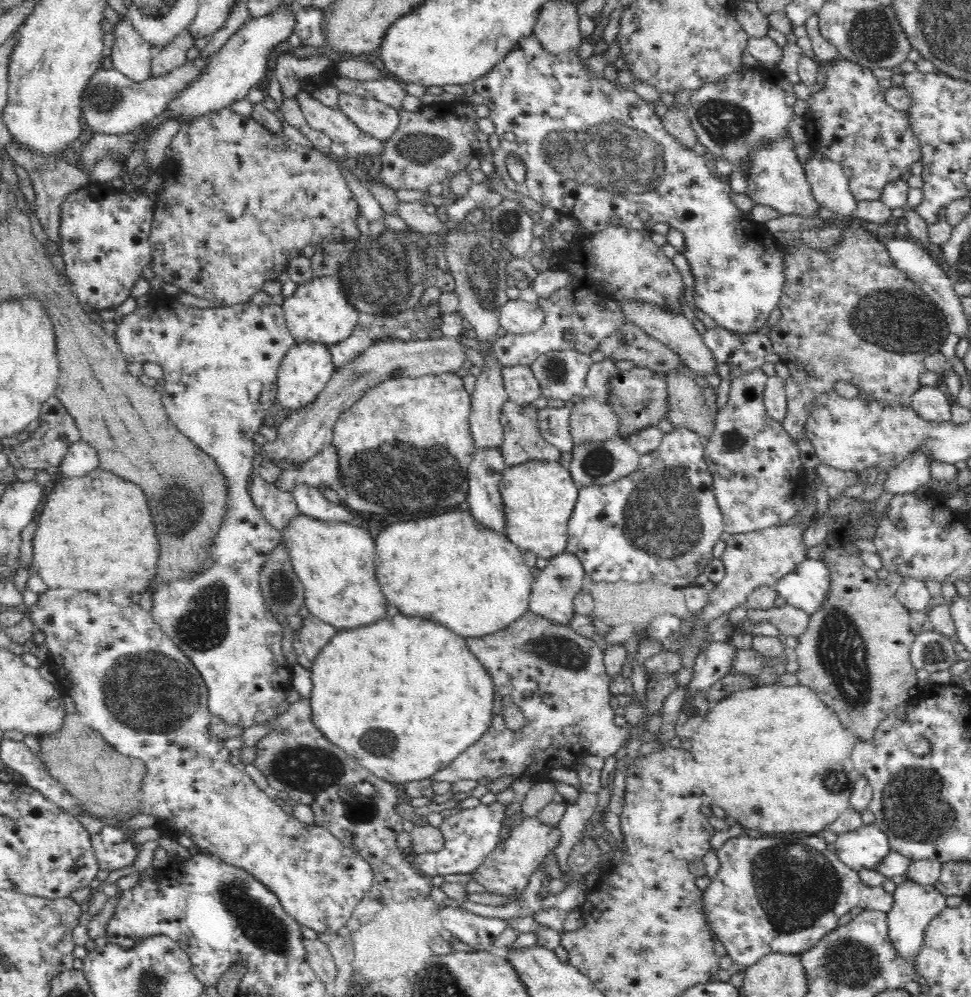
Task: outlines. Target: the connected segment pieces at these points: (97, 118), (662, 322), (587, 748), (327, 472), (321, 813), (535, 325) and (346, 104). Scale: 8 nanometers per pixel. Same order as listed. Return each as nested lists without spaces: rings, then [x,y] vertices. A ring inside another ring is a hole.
[[[198,57],[188,60],[184,66],[175,68],[158,78],[148,77],[146,80],[136,82],[114,67],[110,69],[98,69],[82,96],[82,116],[87,128],[92,133],[104,133],[110,135],[126,135],[136,132],[140,126],[144,126],[149,120],[158,116],[166,105],[178,93],[186,88],[203,71],[207,58]]]
[[[627,303],[624,309],[628,320],[644,330],[650,337],[664,344],[670,351],[673,351],[681,358],[686,367],[698,376],[706,377],[708,374],[716,373],[716,361],[712,359],[703,336],[696,331],[692,320],[683,314],[674,315],[663,310],[663,308],[650,307],[649,304],[639,306],[637,303]]]
[[[534,612],[524,613],[518,620],[512,622],[508,626],[502,628],[502,630],[497,630],[496,632],[485,634],[485,635],[468,635],[465,638],[466,646],[472,650],[472,654],[480,660],[480,664],[486,668],[486,672],[490,675],[492,679],[492,684],[494,685],[494,698],[492,707],[492,716],[490,721],[490,726],[486,729],[486,732],[468,748],[465,748],[452,762],[449,762],[442,770],[435,772],[430,780],[434,782],[458,782],[458,780],[480,780],[480,778],[488,778],[488,780],[498,780],[498,778],[504,778],[504,776],[516,776],[519,774],[524,778],[531,778],[536,783],[551,780],[550,774],[554,770],[570,770],[578,758],[586,754],[594,754],[594,756],[601,756],[606,759],[610,764],[612,763],[612,758],[626,742],[626,738],[630,736],[629,725],[624,727],[619,727],[614,723],[614,708],[610,705],[610,698],[612,696],[610,690],[610,676],[606,673],[603,658],[603,649],[596,644],[596,638],[587,637],[579,633],[578,631],[570,628],[570,625],[564,623],[556,623],[553,620],[546,619],[545,616],[538,615]],[[510,696],[514,701],[514,704],[522,710],[526,722],[524,722],[524,727],[520,728],[518,731],[510,730],[506,726],[506,722],[502,717],[502,712],[504,712],[504,698]]]
[[[324,444],[320,454],[314,455],[309,462],[297,464],[292,469],[282,470],[276,487],[282,491],[289,491],[294,485],[308,484],[323,485],[341,494],[341,482],[338,476],[338,456],[334,445]]]
[[[302,697],[297,702],[290,704],[288,710],[285,713],[282,713],[276,718],[276,727],[274,730],[268,732],[264,735],[258,743],[256,744],[257,752],[256,758],[253,762],[254,766],[258,768],[262,774],[266,777],[266,780],[270,787],[276,789],[277,791],[285,791],[288,793],[290,799],[295,800],[296,803],[301,805],[308,805],[312,808],[315,815],[315,825],[322,828],[330,830],[343,844],[346,844],[347,848],[353,849],[363,860],[366,860],[370,867],[372,868],[372,875],[374,876],[372,888],[370,892],[366,893],[366,897],[362,899],[353,910],[352,916],[349,918],[349,921],[346,924],[346,927],[351,932],[356,932],[364,924],[368,924],[374,917],[377,912],[381,911],[381,908],[384,908],[384,905],[387,903],[399,903],[405,900],[424,900],[430,897],[430,892],[432,890],[432,884],[426,875],[421,875],[421,873],[416,870],[414,864],[411,862],[410,858],[403,856],[402,852],[396,846],[396,839],[399,839],[399,836],[403,832],[403,818],[397,813],[396,806],[400,803],[400,797],[396,793],[396,787],[390,781],[378,778],[374,776],[370,771],[366,770],[362,765],[359,764],[358,760],[354,760],[346,754],[339,746],[328,742],[324,735],[314,726],[314,723],[311,719],[311,702],[309,698]]]
[[[508,299],[499,308],[498,323],[507,334],[536,332],[543,324],[543,312],[537,303]]]
[[[351,92],[339,93],[338,108],[362,133],[382,142],[398,128],[398,109],[374,97],[363,97]]]

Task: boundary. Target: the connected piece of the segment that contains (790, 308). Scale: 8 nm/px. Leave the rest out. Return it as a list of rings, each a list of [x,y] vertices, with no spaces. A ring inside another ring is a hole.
[[[863,227],[856,230],[846,228],[844,231],[846,231],[844,242],[842,242],[842,244],[836,244],[834,250],[830,250],[830,252],[812,250],[803,243],[799,247],[785,249],[786,284],[784,294],[782,294],[780,304],[778,304],[778,308],[781,310],[781,318],[778,324],[772,328],[769,338],[773,343],[773,353],[778,355],[781,359],[781,363],[793,372],[792,379],[784,380],[785,392],[787,395],[787,414],[781,424],[794,440],[806,440],[804,436],[805,420],[806,417],[810,415],[811,409],[814,408],[812,400],[814,400],[815,396],[818,396],[820,392],[834,390],[834,384],[838,381],[853,384],[858,390],[863,390],[866,394],[870,394],[874,400],[886,400],[892,405],[913,404],[914,394],[916,390],[920,388],[920,376],[926,371],[924,363],[926,356],[939,352],[950,333],[948,324],[946,324],[946,317],[942,310],[933,304],[927,294],[923,290],[920,290],[920,287],[915,282],[910,281],[906,275],[902,274],[900,270],[894,266],[894,262],[892,262],[889,252],[884,245],[883,238],[874,236]],[[814,280],[818,283],[823,282],[826,284],[826,287],[816,288],[814,286]]]

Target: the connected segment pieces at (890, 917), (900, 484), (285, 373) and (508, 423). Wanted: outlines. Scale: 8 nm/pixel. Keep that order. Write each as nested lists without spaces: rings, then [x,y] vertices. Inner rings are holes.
[[[910,878],[897,886],[894,890],[893,903],[887,912],[887,925],[889,938],[902,957],[915,960],[919,950],[922,948],[926,927],[939,912],[947,907],[948,898],[940,895],[932,885],[922,885]]]
[[[910,456],[901,466],[888,471],[888,478],[884,488],[892,496],[913,494],[920,486],[928,484],[931,480],[931,464],[927,456]]]
[[[296,343],[286,354],[277,372],[277,405],[284,410],[291,410],[291,412],[308,407],[319,398],[322,390],[329,384],[334,371],[329,347],[317,343]]]
[[[508,400],[500,413],[503,428],[502,455],[507,467],[530,460],[558,461],[561,450],[548,442],[540,432],[539,408],[520,406]]]

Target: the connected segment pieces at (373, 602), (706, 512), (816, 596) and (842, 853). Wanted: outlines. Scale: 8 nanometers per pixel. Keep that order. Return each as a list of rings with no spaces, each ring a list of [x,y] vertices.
[[[298,513],[290,519],[281,532],[281,544],[288,551],[293,572],[305,588],[305,605],[309,614],[326,621],[328,626],[342,629],[356,628],[372,624],[386,614],[386,600],[378,586],[374,562],[374,538],[360,526],[352,526],[346,521],[316,519],[306,513]]]
[[[674,425],[670,432],[663,434],[658,448],[640,456],[637,472],[614,483],[579,488],[567,524],[567,550],[580,559],[590,580],[630,584],[654,582],[674,588],[696,584],[696,578],[714,558],[714,544],[725,531],[705,450],[706,442],[697,432]]]
[[[808,559],[796,572],[784,576],[776,588],[777,594],[786,599],[789,606],[798,608],[814,617],[821,611],[832,590],[832,575],[822,560]]]
[[[874,824],[838,835],[835,846],[839,860],[858,872],[876,867],[891,852],[886,834]]]

